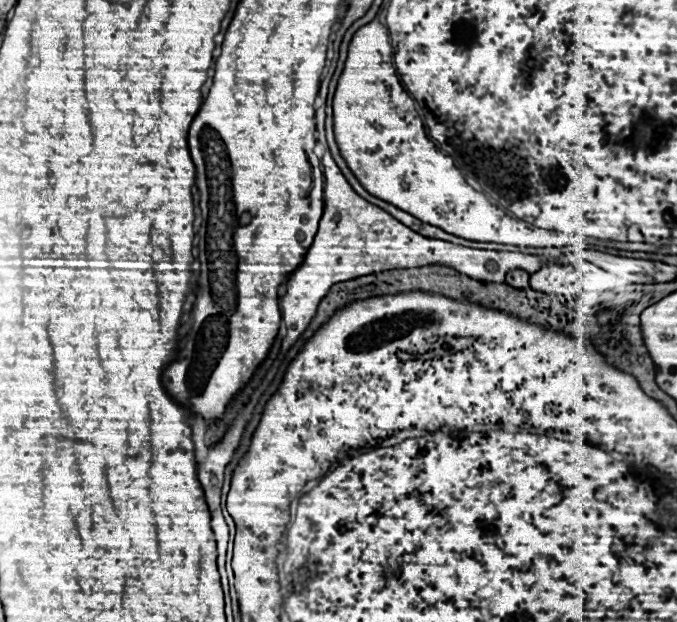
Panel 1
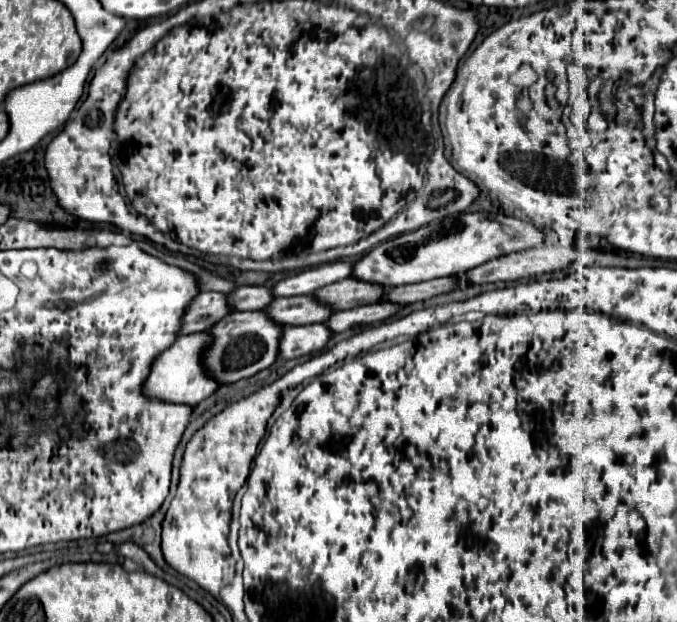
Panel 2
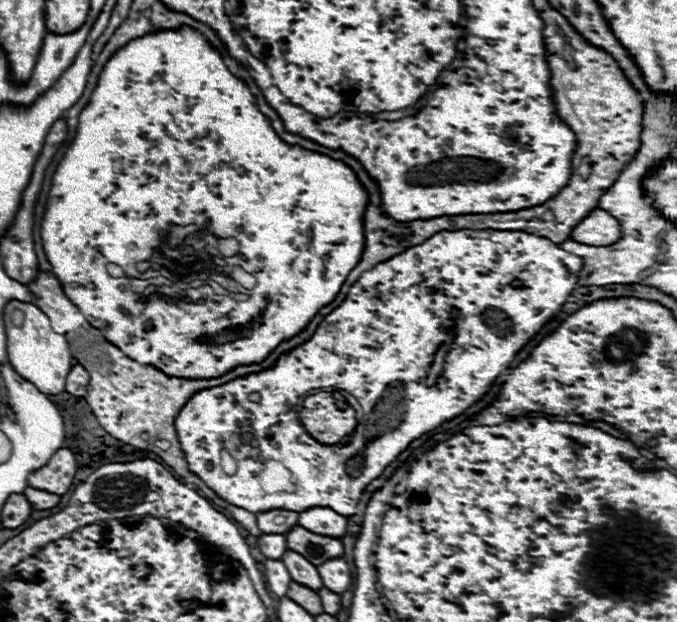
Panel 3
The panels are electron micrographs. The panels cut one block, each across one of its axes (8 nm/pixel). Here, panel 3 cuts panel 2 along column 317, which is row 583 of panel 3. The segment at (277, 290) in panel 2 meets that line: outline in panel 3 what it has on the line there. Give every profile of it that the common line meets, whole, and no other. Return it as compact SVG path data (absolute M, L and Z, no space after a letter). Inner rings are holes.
M266 560L264 564L266 572L264 572L264 580L268 584L268 588L276 594L276 596L286 596L288 586L290 586L290 574L286 570L286 566L282 564L282 560Z

